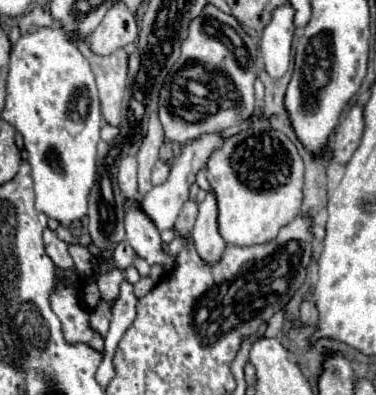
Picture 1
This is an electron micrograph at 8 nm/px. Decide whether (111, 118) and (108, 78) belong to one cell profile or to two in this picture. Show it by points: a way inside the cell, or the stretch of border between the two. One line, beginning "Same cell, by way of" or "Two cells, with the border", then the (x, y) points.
Same cell, by way of (114, 98)

